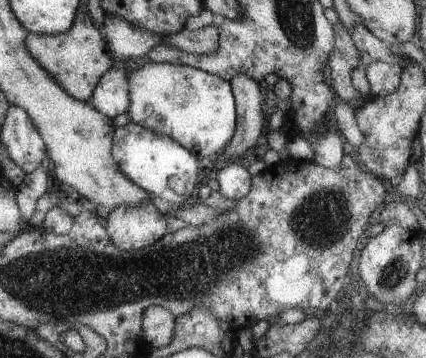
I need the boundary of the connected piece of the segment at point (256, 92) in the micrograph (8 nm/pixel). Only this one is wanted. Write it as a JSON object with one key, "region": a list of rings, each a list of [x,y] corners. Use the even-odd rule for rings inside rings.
{"region":[[[246,73],[237,74],[231,82],[236,95],[238,116],[236,134],[219,154],[227,161],[231,161],[232,157],[242,156],[252,148],[264,128],[262,101],[265,99],[265,86]]]}

